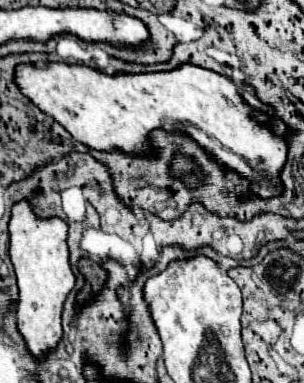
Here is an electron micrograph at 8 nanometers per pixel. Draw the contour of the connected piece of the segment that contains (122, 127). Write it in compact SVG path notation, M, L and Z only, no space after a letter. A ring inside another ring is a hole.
M48 63L44 67L36 65L18 65L16 79L20 91L46 115L54 117L72 137L82 145L96 151L122 151L126 155L146 155L154 153L154 147L148 135L154 129L164 129L168 133L184 133L192 137L212 161L228 171L236 171L240 177L250 179L250 195L254 197L278 197L282 193L280 171L288 159L288 125L260 109L250 105L238 91L236 83L228 81L224 75L196 67L182 65L180 69L168 73L144 73L144 75L106 75L98 69L90 69L86 65L66 65L66 63ZM260 171L270 173L270 179L262 179Z

